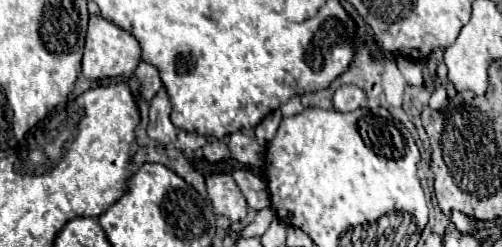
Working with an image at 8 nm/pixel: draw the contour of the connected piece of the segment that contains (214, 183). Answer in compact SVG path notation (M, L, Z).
M212 174L206 178L208 196L214 212L226 216L230 222L240 222L248 214L248 204L230 174Z

